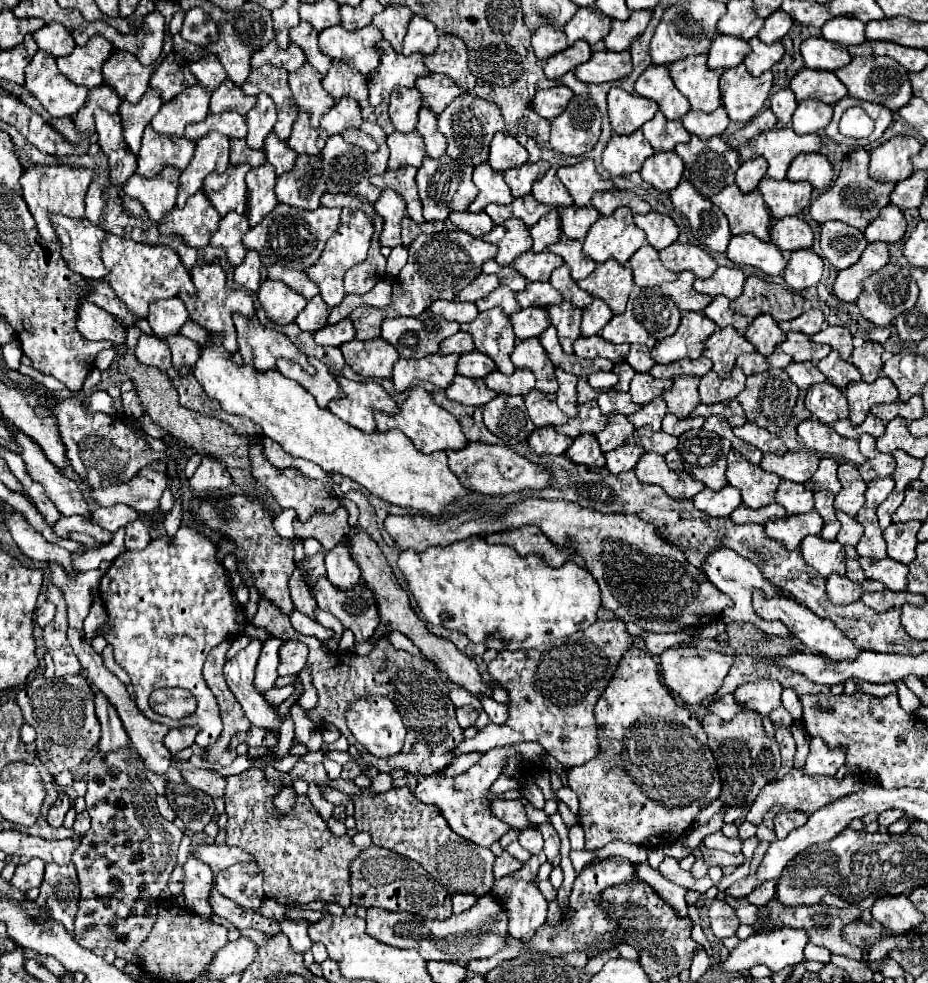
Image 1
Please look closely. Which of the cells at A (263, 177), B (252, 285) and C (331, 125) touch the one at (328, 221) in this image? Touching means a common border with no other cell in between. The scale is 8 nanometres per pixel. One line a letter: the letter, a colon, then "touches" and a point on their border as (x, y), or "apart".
A: touches (265, 216)
B: touches (258, 254)
C: apart

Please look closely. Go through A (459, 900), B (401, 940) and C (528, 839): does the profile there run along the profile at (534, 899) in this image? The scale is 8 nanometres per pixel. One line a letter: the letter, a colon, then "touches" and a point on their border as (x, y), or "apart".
A: apart
B: touches (505, 909)
C: apart

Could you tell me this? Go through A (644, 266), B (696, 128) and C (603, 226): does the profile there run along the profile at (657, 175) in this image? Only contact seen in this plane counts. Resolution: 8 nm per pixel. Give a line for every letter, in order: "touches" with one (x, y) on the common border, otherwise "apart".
A: apart
B: apart
C: apart

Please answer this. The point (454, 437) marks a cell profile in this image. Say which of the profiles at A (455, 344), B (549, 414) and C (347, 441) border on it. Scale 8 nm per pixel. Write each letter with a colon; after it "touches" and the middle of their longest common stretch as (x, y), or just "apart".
A: apart
B: apart
C: touches (411, 441)

